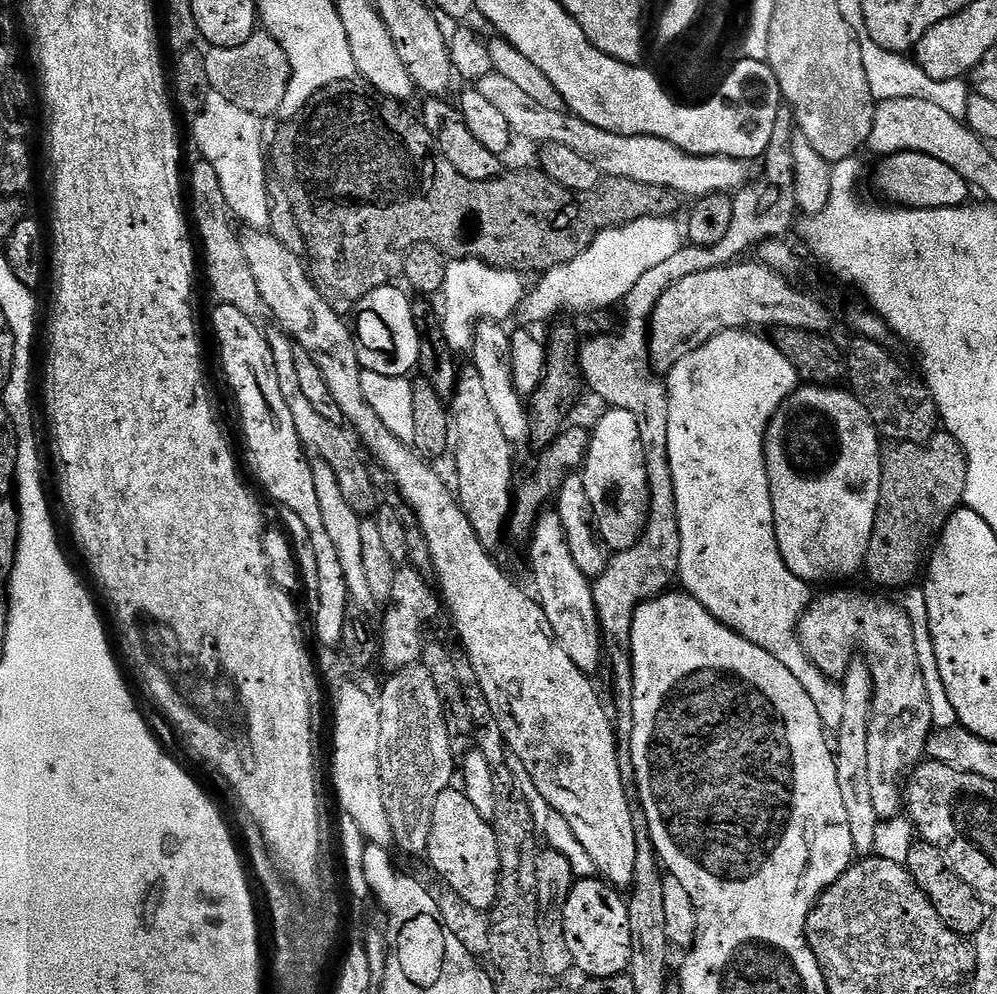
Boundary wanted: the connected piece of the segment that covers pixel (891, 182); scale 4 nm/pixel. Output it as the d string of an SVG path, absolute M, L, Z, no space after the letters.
M896 152L892 156L885 156L879 161L876 168L876 184L884 196L889 196L889 201L906 208L958 208L969 199L970 186L958 174L958 170L946 166L946 162L938 162L938 158L930 158L930 154L921 152Z

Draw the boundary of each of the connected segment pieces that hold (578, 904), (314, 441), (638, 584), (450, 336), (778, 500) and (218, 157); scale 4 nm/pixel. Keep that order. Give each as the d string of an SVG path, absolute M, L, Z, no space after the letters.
M600 878L573 883L564 907L564 933L573 965L581 968L585 977L610 978L627 973L632 953L628 902L611 884Z
M272 326L272 329L267 329L266 335L270 354L274 354L274 374L278 374L278 387L282 390L286 407L290 409L290 418L294 418L294 430L298 430L301 444L309 453L316 452L312 454L328 463L330 470L338 474L338 486L342 486L342 494L346 494L346 502L350 502L350 506L354 506L356 512L375 513L378 508L376 488L372 485L372 476L368 473L367 466L364 465L365 457L355 435L347 427L328 421L310 406L309 399L305 397L305 392L298 383L297 366L294 363L295 347L288 333Z
M781 103L778 110L778 118L774 118L774 134L770 134L770 146L766 146L762 157L764 163L764 177L761 180L753 179L751 182L739 188L734 194L733 221L729 233L717 245L708 248L689 243L678 250L666 262L658 266L650 266L630 294L626 294L622 301L624 308L624 321L617 332L609 336L596 336L588 340L580 348L580 372L584 375L583 383L596 388L596 392L605 400L605 405L622 410L630 410L634 418L638 418L638 430L642 430L642 446L646 454L646 474L650 484L650 498L652 505L648 511L648 525L640 540L626 550L615 553L605 566L605 572L594 580L592 593L594 594L594 606L600 619L600 632L606 664L612 667L612 692L616 695L616 712L614 708L614 727L616 729L616 753L618 754L618 770L622 774L622 786L628 793L637 791L636 775L634 774L634 758L632 757L632 735L634 734L634 678L632 677L632 627L634 626L634 614L638 606L645 600L653 600L655 596L662 596L677 583L680 574L680 527L678 526L678 510L674 498L674 474L670 470L670 458L668 457L668 419L670 418L670 402L668 401L667 383L654 371L652 360L648 357L648 326L654 314L654 306L658 306L658 298L674 282L682 282L682 278L690 278L690 274L702 274L702 270L714 270L725 267L737 259L740 248L759 246L766 240L779 240L787 237L787 232L796 224L798 209L796 206L796 187L794 186L794 150L792 149L792 137L797 135L796 119L792 108L788 104Z
M451 259L446 270L446 278L441 288L442 297L444 296L444 316L442 312L441 328L446 334L447 344L452 348L453 353L461 354L471 351L473 342L473 329L475 324L484 319L506 322L515 312L522 298L518 290L519 275L503 268L490 267L476 259Z
M840 386L797 387L774 414L764 435L778 550L792 573L812 586L823 580L844 580L863 569L880 509L884 477L882 437L866 406L851 391L842 389Z
M215 94L209 95L204 108L195 113L193 120L196 121L192 124L192 136L204 155L201 156L203 163L214 166L218 182L222 182L222 194L228 203L228 211L237 221L241 220L241 225L267 229L270 222L267 194L270 172L266 167L265 121Z

